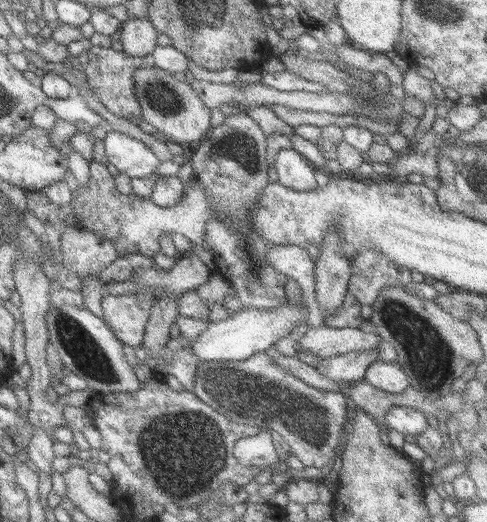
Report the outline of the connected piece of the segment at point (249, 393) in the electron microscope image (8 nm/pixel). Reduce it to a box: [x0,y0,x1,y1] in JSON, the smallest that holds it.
[192,352,348,471]

